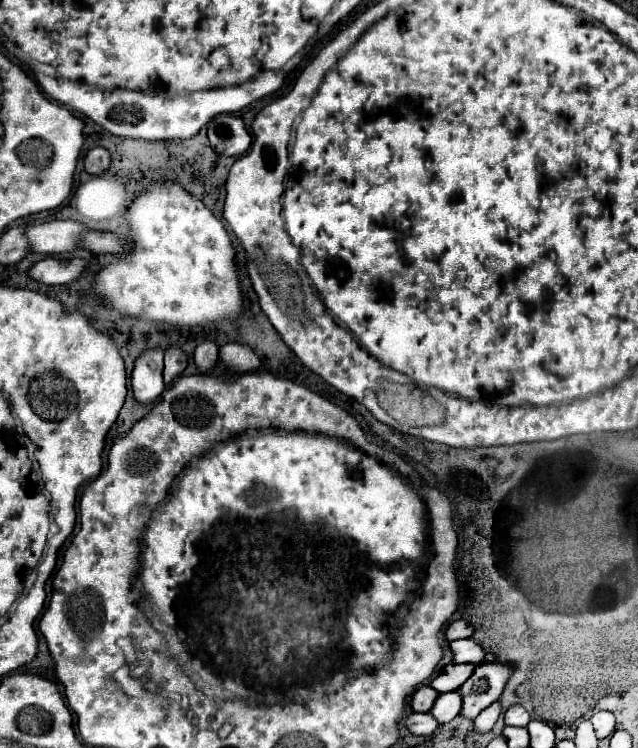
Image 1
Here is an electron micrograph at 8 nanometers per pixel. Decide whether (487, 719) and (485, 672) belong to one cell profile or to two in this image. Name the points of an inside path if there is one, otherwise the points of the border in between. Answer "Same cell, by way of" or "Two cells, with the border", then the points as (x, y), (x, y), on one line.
Two cells, with the border (473, 720), (476, 719), (476, 717), (479, 716), (479, 714), (483, 712), (484, 709), (487, 709), (490, 705), (492, 705), (492, 703), (499, 701)

